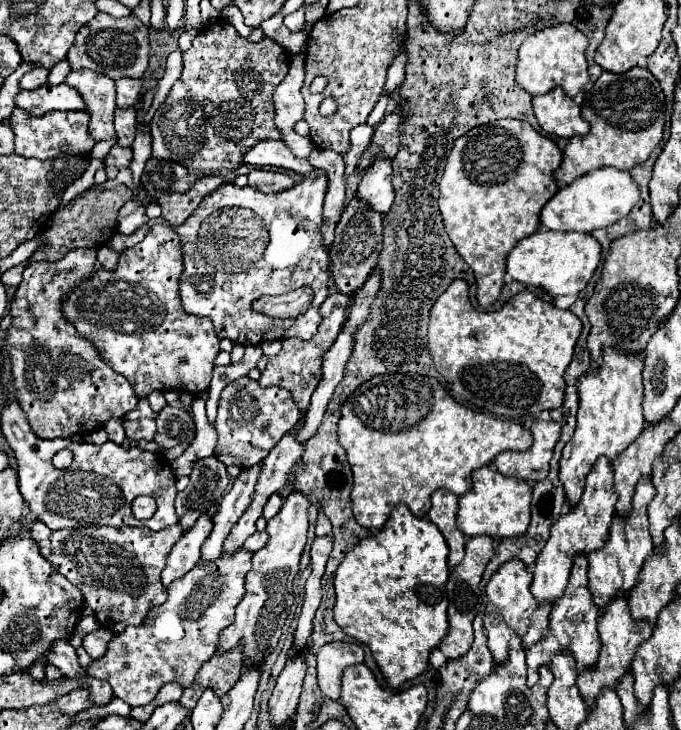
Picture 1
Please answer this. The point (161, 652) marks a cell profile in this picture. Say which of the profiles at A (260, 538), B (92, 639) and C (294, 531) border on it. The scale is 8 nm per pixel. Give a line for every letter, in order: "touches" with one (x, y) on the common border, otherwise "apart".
A: touches (248, 549)
B: touches (106, 650)
C: touches (237, 603)

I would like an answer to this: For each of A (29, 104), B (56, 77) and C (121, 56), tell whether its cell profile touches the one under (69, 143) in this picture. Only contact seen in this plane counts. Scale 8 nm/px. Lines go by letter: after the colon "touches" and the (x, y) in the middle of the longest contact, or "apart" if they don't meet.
A: touches (48, 111)
B: apart
C: apart

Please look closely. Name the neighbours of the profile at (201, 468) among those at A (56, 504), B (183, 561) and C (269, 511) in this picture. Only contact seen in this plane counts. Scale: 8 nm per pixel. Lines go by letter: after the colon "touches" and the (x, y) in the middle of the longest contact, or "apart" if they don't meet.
A: touches (175, 509)
B: touches (194, 522)
C: apart

